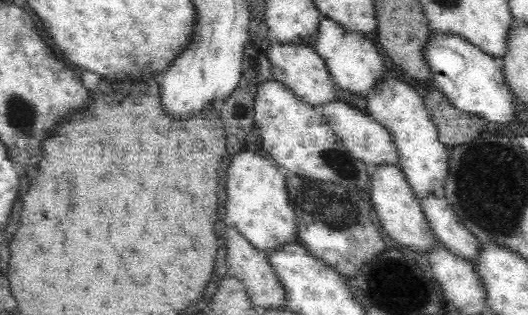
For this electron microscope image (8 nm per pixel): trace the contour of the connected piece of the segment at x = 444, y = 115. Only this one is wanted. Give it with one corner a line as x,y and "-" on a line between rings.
440,89
428,91
423,98
426,111
430,119
437,127
437,136
444,145
458,145
468,141
478,133
478,129
484,129
486,121
482,121
478,115
466,115
466,112
454,108

